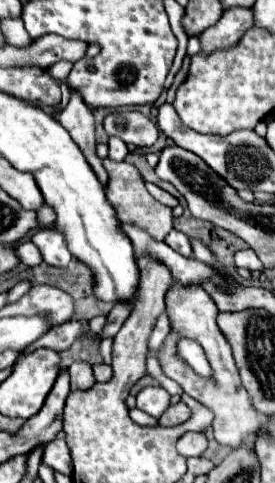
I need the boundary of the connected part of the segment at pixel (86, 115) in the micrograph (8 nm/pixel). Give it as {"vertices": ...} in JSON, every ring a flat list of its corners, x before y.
{"vertices":[[72,92,72,98,68,102,68,106,56,114,54,118,68,130,68,134,72,136,74,142,78,142,80,150,84,152,88,164,92,166,94,174,98,174,100,184,106,186,108,184,108,174,102,166,102,160,96,156,96,138,94,138,94,116,92,110,84,104,84,100,80,98,78,92]]}

